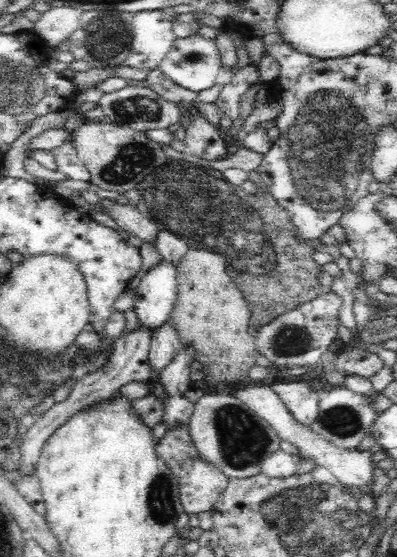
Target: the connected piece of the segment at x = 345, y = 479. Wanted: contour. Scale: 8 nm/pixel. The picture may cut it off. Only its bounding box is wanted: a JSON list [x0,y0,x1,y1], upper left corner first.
[234,382,374,487]

